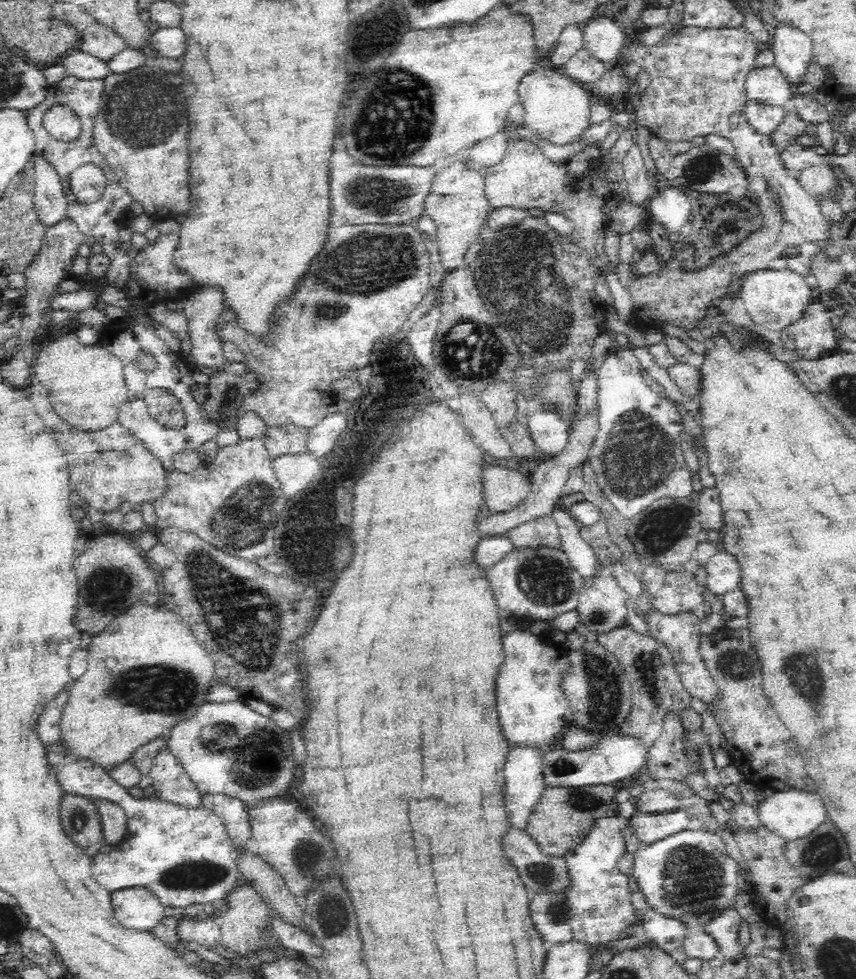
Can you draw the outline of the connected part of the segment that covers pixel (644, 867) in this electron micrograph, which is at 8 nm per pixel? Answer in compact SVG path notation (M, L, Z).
M692 825L634 852L630 877L634 888L643 893L652 909L684 921L689 928L696 924L703 926L720 909L734 905L734 896L742 882L738 871L739 865L727 854L716 832Z

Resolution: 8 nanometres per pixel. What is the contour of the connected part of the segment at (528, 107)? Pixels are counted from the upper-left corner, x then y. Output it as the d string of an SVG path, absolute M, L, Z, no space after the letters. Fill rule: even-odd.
M546 61L539 62L520 82L520 104L525 109L522 124L541 139L554 145L566 145L577 141L584 129L590 127L592 90L562 73L561 69Z

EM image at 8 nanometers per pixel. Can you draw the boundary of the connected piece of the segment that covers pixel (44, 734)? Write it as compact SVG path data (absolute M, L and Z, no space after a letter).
M64 690L54 698L42 712L40 720L38 720L38 735L40 739L50 747L56 743L62 743L60 738L61 718L67 701L69 700L69 693Z

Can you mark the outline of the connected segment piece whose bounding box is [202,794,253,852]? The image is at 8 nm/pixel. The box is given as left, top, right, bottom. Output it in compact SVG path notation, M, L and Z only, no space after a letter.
M211 794L202 796L202 805L222 817L229 838L237 850L241 852L253 850L249 803L239 797Z

